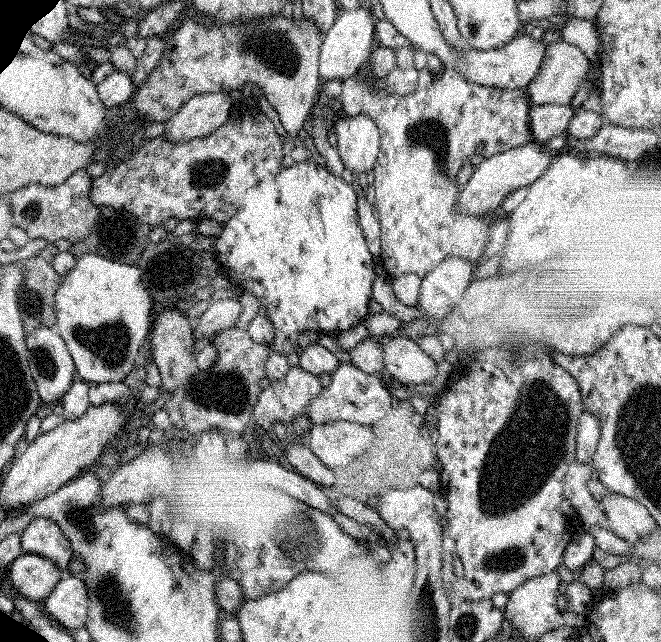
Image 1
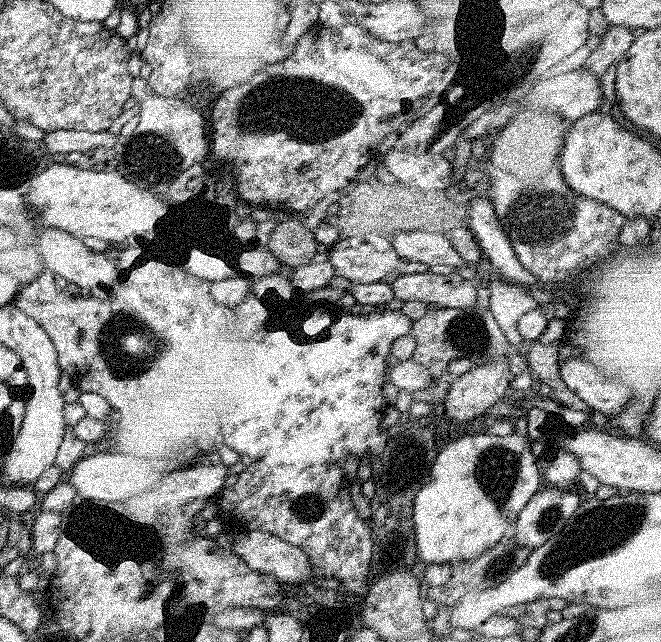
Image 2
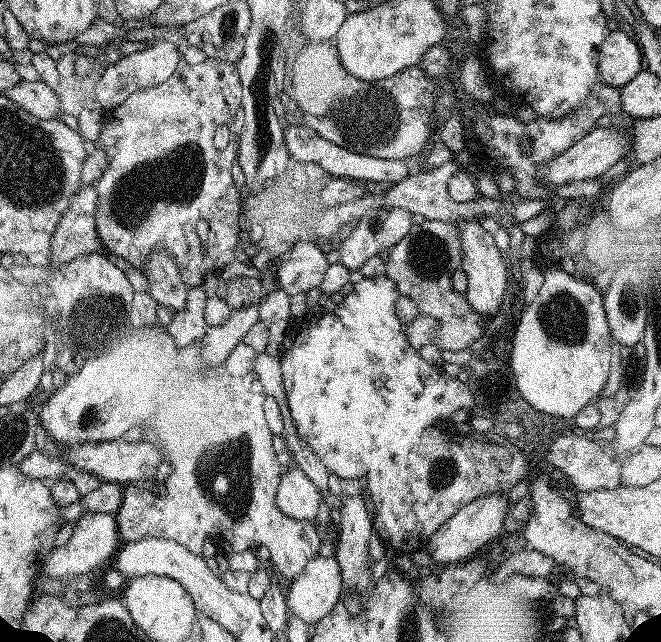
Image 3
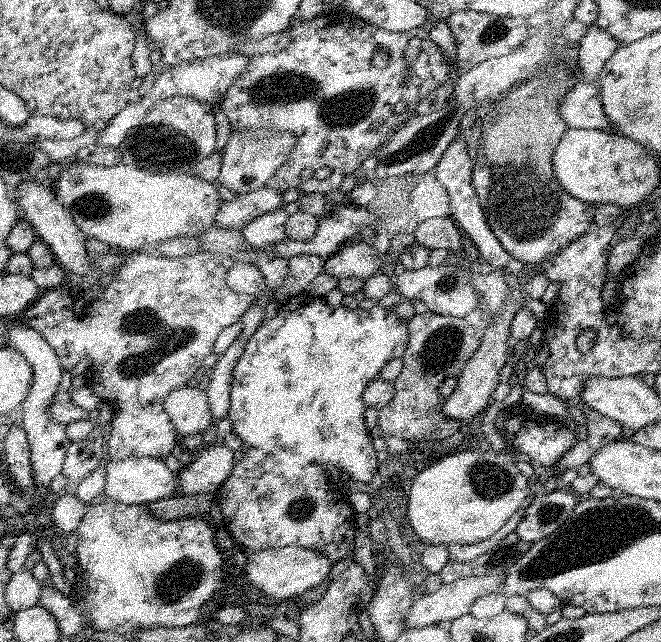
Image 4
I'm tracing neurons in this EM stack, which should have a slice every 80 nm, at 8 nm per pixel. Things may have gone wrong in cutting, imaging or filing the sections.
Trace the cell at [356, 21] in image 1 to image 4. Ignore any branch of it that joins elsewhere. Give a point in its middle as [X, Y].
[139, 480]

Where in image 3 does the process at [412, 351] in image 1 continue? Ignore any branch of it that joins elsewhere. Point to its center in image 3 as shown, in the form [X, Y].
[243, 291]

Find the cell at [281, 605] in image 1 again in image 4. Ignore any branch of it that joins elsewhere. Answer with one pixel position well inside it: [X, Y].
[601, 169]

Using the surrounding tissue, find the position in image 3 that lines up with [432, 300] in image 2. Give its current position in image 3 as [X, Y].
[382, 253]

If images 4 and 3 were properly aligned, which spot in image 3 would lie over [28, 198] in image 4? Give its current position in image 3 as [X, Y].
[44, 455]

